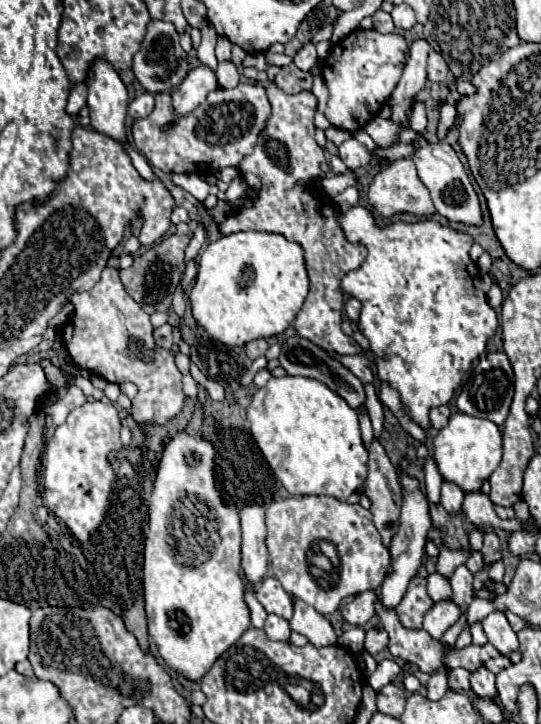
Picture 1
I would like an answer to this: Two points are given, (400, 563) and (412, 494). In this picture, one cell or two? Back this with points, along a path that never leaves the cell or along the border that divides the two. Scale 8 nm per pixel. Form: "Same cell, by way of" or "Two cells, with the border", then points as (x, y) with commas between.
Same cell, by way of (404, 563), (416, 550)

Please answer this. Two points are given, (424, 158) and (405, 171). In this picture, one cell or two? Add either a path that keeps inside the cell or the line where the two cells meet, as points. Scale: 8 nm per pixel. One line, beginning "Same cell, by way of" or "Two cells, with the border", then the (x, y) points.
Two cells, with the border (411, 157), (417, 167), (417, 174), (421, 182), (429, 189), (436, 212)

